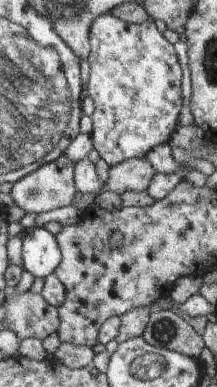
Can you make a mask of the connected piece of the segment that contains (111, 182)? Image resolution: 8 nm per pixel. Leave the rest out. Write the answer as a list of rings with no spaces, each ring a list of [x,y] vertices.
[[[147,158],[130,159],[110,167],[104,187],[119,195],[123,195],[125,191],[146,191],[155,174],[155,169]]]

